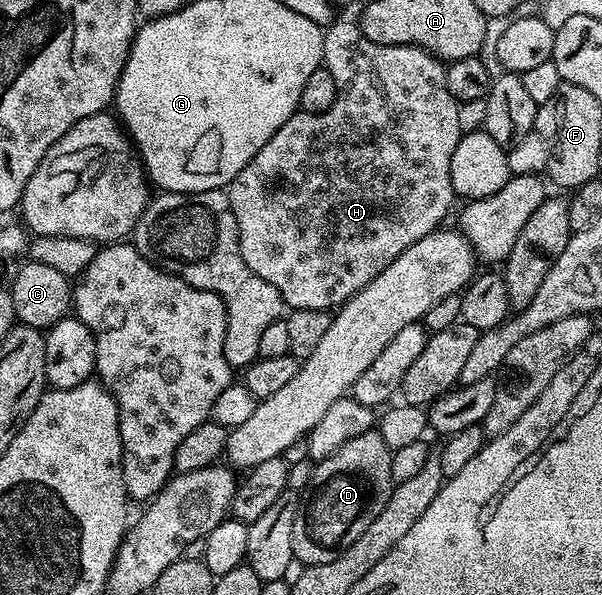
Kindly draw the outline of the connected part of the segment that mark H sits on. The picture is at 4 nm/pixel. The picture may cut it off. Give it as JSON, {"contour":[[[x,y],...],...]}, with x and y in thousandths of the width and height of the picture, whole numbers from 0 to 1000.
{"contour":[[[560,32],[538,47],[538,97],[537,113],[548,118],[555,138],[561,145],[561,158],[555,178],[527,195],[493,192],[483,195],[415,266],[415,272],[387,299],[379,311],[379,338],[389,353],[389,366],[395,373],[399,418],[402,434],[429,467],[442,467],[462,494],[468,494],[473,513],[490,521],[556,521],[573,511],[595,487],[606,484],[616,471],[628,467],[668,420],[688,413],[694,400],[708,400],[708,393],[726,388],[731,376],[744,363],[751,350],[754,324],[748,306],[748,266],[754,266],[754,245],[761,245],[767,224],[761,218],[761,171],[748,158],[741,145],[741,114],[716,87],[706,81],[688,77],[635,77],[628,71],[615,71],[598,55],[596,39]]]}

